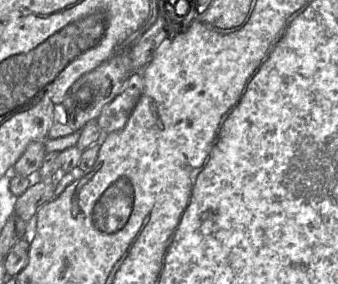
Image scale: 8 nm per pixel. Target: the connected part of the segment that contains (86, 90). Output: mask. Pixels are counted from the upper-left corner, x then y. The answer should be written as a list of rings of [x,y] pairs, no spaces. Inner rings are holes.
[[[128,50],[113,56],[94,70],[82,75],[68,90],[62,103],[55,106],[54,120],[47,137],[50,139],[64,137],[81,131],[88,122],[96,121],[104,106],[119,94],[132,73]]]

